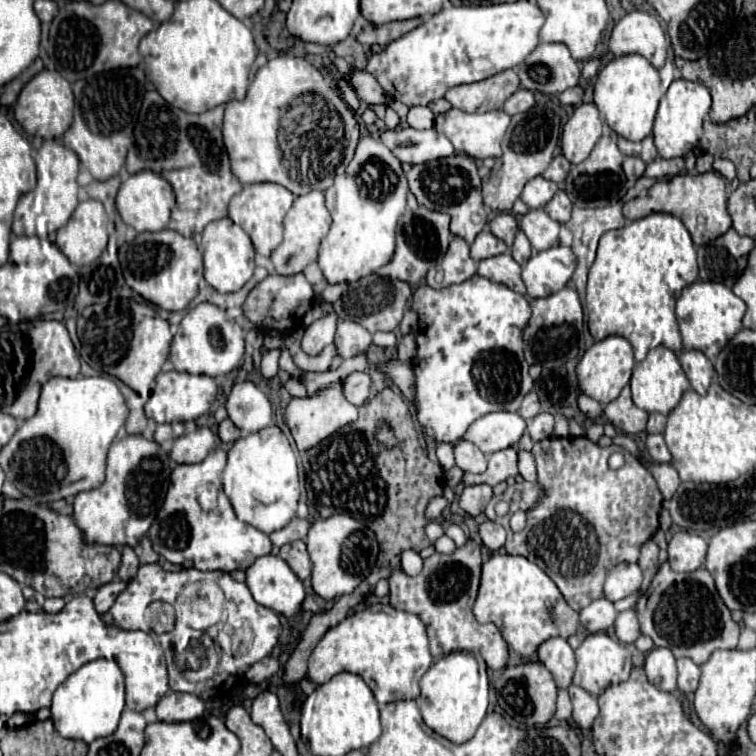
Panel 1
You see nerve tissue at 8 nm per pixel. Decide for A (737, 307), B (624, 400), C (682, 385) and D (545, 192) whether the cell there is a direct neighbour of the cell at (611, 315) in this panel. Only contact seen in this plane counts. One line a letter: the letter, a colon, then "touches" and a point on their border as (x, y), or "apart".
A: touches (675, 313)
B: apart
C: touches (656, 347)
D: apart

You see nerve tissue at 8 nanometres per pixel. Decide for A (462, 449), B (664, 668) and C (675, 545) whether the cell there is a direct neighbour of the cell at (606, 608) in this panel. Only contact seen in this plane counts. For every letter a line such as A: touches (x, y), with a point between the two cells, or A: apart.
A: apart
B: apart
C: apart

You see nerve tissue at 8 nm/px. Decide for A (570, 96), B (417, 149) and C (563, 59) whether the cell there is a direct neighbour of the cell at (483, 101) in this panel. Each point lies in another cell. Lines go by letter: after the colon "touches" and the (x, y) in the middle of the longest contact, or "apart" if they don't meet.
A: apart
B: apart
C: touches (518, 78)

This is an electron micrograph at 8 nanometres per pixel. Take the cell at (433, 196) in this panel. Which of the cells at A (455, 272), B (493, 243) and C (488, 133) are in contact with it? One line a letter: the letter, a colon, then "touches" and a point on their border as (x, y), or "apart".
A: touches (462, 238)
B: touches (477, 235)
C: touches (467, 155)

